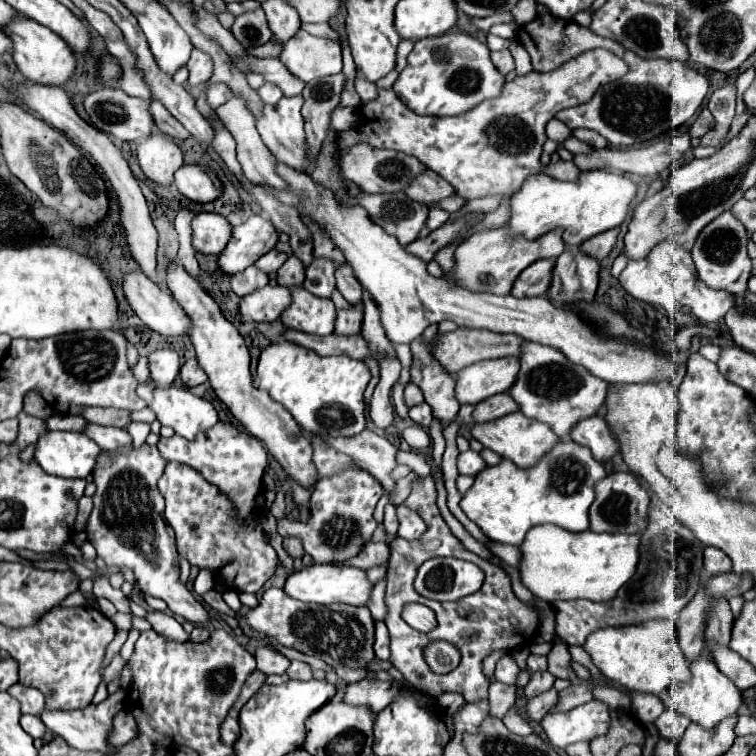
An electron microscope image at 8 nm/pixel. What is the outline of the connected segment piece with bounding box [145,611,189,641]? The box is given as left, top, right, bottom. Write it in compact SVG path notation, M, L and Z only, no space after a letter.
M149 611L147 617L145 617L153 629L173 641L187 641L189 635L185 633L185 629L181 627L181 623L175 621L173 615L167 615L167 613L161 613L161 611Z

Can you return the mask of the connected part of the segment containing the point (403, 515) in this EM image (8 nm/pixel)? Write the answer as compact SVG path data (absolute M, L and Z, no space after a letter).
M397 505L397 519L399 519L399 537L403 539L419 539L427 529L425 521L417 515L417 511L407 509L405 505Z

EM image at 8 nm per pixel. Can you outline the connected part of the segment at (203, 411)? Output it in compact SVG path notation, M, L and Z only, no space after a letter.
M187 387L155 389L155 391L153 391L153 403L151 403L149 407L155 411L155 415L157 415L157 419L161 421L161 425L173 427L175 433L183 435L185 439L195 439L197 433L207 431L209 427L213 427L213 425L219 421L215 407L213 407L207 399L195 397Z

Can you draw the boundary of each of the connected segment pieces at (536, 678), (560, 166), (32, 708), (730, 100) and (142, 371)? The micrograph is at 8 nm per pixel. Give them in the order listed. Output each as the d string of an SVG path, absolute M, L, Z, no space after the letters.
M537 671L537 673L533 673L529 685L525 687L527 699L533 699L535 695L551 689L553 687L553 681L555 681L555 675L551 675L549 671Z
M557 161L557 163L549 163L549 165L545 165L545 169L551 171L553 175L561 175L561 177L555 177L555 179L575 181L575 179L579 179L579 175L581 175L579 167L575 167L573 161Z
M15 683L7 689L11 697L15 697L21 703L21 713L31 713L31 715L41 715L45 707L45 697L41 691L33 687L25 687L21 683Z
M727 83L725 87L717 89L711 95L707 107L711 109L717 125L715 125L713 131L709 131L701 139L701 145L711 145L711 147L719 147L721 145L721 139L727 135L731 119L735 115L735 101L737 101L737 85L735 83Z
M139 357L139 361L133 367L133 375L137 377L137 381L145 383L149 377L149 369L147 369L147 357Z

